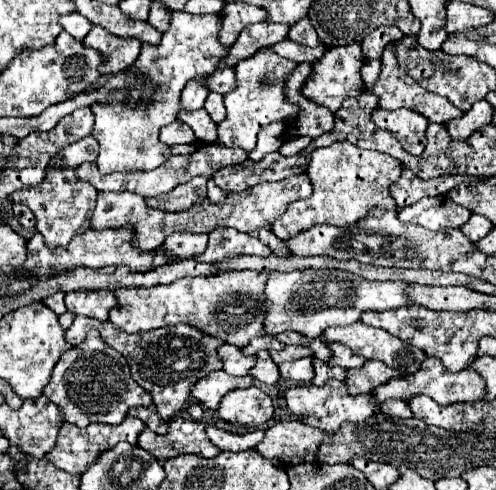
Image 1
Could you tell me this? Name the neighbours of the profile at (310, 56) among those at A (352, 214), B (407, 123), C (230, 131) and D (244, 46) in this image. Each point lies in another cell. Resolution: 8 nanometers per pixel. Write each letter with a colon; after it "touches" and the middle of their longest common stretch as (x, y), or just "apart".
A: apart
B: apart
C: touches (283, 57)
D: touches (279, 41)

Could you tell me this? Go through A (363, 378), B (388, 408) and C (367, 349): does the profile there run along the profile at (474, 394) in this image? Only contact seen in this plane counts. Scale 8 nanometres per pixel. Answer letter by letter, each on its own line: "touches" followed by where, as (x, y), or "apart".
A: touches (379, 385)
B: touches (395, 399)
C: touches (416, 371)

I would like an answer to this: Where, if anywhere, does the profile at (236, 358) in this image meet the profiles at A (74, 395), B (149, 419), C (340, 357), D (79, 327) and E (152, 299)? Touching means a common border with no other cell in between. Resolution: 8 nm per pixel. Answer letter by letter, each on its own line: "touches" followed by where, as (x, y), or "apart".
A: apart
B: apart
C: apart
D: touches (219, 356)
E: touches (232, 345)

